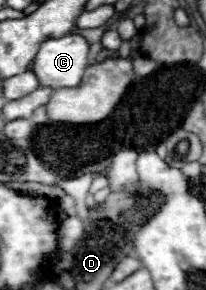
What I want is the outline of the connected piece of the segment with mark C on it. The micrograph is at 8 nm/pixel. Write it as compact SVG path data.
M80 33L48 39L32 63L32 71L44 87L74 87L88 67L88 41Z

